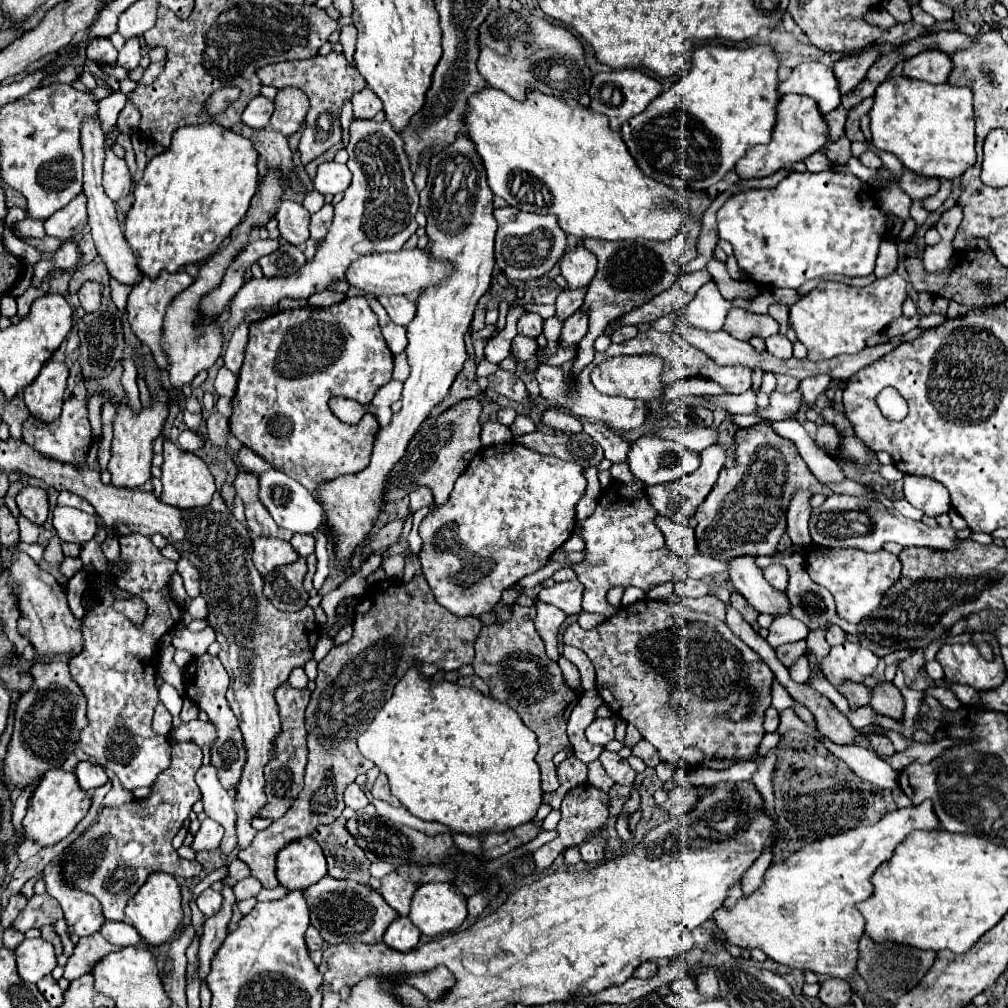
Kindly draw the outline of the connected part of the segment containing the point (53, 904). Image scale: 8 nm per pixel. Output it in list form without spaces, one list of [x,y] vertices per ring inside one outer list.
[[[33,895],[23,913],[19,913],[19,917],[13,921],[13,929],[17,929],[19,933],[25,933],[33,927],[43,927],[43,925],[53,925],[57,919],[63,919],[63,911],[57,905],[57,901],[51,895]]]

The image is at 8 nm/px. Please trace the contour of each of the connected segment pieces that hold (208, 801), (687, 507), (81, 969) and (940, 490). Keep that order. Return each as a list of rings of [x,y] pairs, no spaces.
[[[213,765],[201,767],[195,775],[197,787],[201,789],[203,795],[203,811],[209,819],[217,821],[225,829],[225,837],[219,843],[221,859],[225,861],[227,855],[235,849],[235,813],[233,813],[233,797],[229,791],[221,787],[217,781],[217,771]]]
[[[711,445],[711,447],[703,449],[703,453],[701,453],[701,467],[695,473],[691,473],[691,475],[687,475],[687,477],[671,483],[671,485],[653,485],[653,487],[647,487],[645,489],[647,491],[647,501],[653,505],[653,509],[661,517],[667,517],[667,519],[677,521],[681,525],[687,525],[689,517],[693,517],[695,509],[703,503],[703,499],[713,489],[719,471],[725,467],[725,461],[727,461],[727,447],[723,447],[723,445]]]
[[[93,933],[89,937],[81,937],[79,943],[75,945],[73,955],[69,957],[67,965],[65,965],[65,979],[75,981],[81,975],[89,973],[107,953],[111,951],[119,951],[119,945],[111,945],[101,933]]]
[[[905,475],[903,495],[913,507],[921,509],[927,517],[939,517],[939,515],[951,511],[951,501],[949,501],[947,489],[943,485],[939,485],[937,481],[931,481],[929,477]]]

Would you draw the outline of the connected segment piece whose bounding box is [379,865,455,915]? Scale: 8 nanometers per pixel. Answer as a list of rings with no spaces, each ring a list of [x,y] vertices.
[[[435,865],[435,867],[397,867],[389,875],[381,879],[379,893],[399,915],[409,915],[409,905],[415,889],[429,881],[451,881],[455,877],[455,869],[451,865]]]

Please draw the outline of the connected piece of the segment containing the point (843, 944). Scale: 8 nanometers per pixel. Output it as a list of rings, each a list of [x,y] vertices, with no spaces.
[[[925,800],[915,807],[895,809],[871,827],[857,827],[833,837],[823,837],[813,843],[807,843],[781,863],[771,865],[763,875],[763,883],[751,895],[739,897],[739,903],[735,903],[733,907],[717,909],[713,913],[713,921],[729,945],[737,945],[739,949],[747,951],[761,949],[769,959],[773,959],[779,965],[813,971],[817,975],[847,979],[851,983],[859,959],[857,943],[865,931],[865,919],[855,905],[871,897],[871,875],[883,861],[891,859],[895,847],[901,841],[905,841],[905,837],[915,829],[939,829],[939,821],[933,813],[931,801]]]

